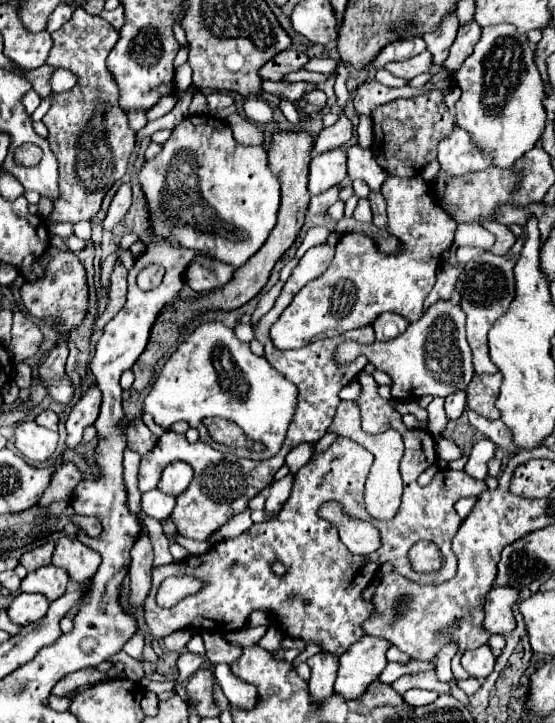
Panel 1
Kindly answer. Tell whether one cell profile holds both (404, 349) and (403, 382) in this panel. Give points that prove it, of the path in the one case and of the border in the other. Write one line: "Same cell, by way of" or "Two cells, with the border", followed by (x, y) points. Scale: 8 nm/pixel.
Same cell, by way of (404, 366)

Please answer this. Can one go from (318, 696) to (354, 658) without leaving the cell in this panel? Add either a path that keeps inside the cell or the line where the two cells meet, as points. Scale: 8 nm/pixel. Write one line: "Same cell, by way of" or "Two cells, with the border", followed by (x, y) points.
Two cells, with the border (335, 695), (333, 687), (337, 678), (339, 657)

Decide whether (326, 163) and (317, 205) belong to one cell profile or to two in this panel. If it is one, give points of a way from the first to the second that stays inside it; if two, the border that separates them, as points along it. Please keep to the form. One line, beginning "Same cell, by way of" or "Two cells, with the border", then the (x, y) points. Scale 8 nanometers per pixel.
Two cells, with the border (311, 195), (318, 195), (322, 192), (325, 192), (326, 190), (328, 190), (328, 188), (331, 188), (332, 186), (344, 184)

